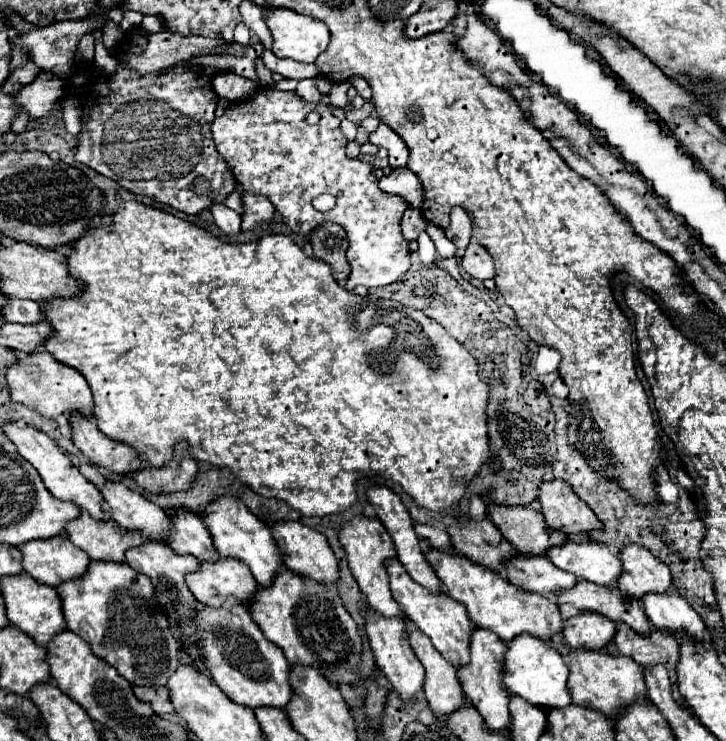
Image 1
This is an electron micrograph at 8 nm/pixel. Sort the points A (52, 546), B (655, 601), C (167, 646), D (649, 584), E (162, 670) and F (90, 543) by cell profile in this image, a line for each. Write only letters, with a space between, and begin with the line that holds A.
A
B
C E
D
F

